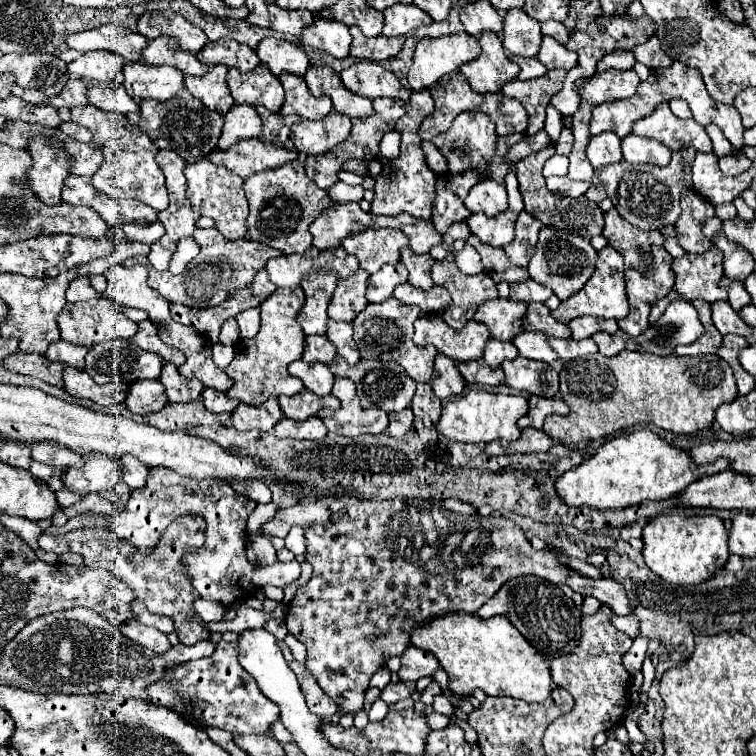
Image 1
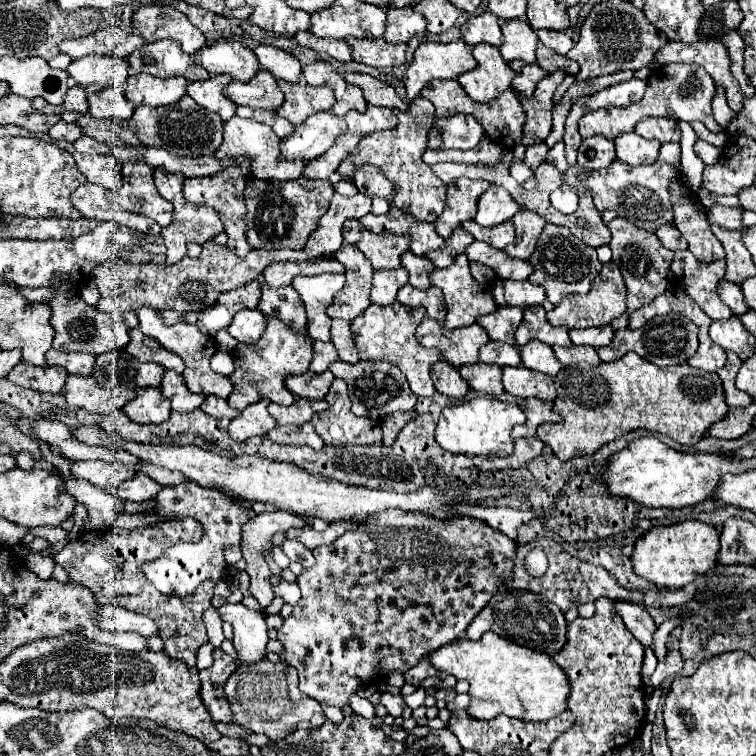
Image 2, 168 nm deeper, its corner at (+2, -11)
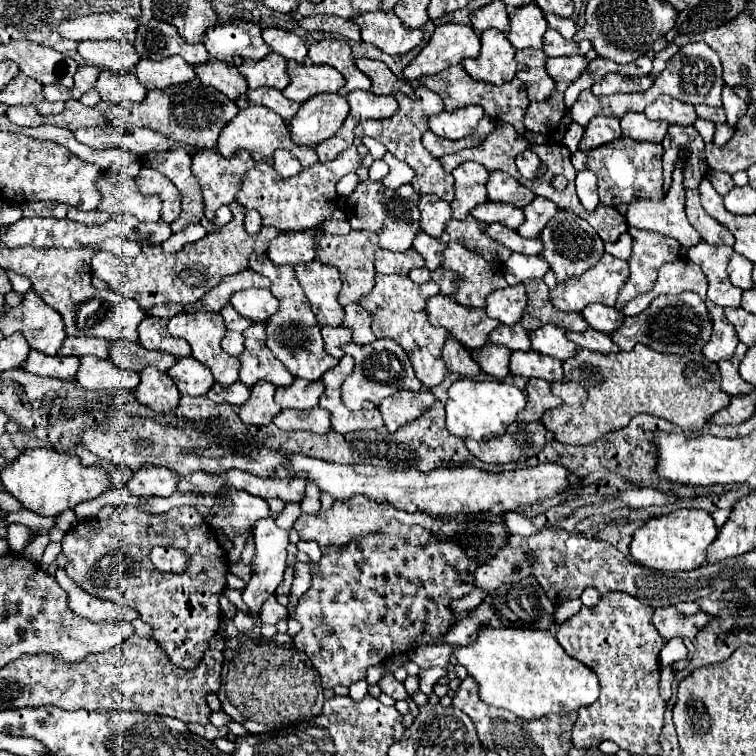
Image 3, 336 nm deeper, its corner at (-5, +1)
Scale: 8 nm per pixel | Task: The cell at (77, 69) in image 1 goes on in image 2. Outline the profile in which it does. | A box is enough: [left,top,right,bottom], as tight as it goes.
[67,56,127,88]

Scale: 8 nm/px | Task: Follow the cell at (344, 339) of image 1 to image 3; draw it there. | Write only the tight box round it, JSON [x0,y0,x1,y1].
[344,304,376,344]

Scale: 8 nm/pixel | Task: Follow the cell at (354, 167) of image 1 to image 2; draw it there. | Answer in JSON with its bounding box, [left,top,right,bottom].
[339,96,447,222]

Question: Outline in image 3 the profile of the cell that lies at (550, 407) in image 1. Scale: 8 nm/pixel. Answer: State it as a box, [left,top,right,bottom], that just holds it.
[518,378,562,422]

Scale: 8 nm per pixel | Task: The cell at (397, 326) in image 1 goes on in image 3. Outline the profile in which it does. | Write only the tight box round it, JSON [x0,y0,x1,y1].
[358,274,448,388]

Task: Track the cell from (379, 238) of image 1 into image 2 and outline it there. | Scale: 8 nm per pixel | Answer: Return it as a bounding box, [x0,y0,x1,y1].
[343,218,409,270]

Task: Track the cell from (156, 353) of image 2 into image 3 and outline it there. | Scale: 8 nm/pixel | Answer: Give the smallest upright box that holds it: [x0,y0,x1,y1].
[138,316,190,358]

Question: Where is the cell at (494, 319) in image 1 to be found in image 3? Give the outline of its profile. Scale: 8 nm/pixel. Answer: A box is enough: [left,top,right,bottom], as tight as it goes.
[486,284,526,326]

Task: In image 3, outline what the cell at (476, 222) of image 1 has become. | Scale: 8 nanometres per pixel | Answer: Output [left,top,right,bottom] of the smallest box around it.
[472,202,524,228]

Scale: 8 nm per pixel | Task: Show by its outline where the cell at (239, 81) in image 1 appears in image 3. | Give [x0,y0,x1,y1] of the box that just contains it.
[240,52,288,90]

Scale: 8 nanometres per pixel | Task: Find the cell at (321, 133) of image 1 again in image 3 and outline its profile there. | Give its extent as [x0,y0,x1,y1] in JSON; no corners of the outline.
[288,94,348,146]

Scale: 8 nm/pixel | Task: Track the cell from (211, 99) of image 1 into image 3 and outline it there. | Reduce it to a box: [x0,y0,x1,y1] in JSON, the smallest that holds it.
[194,60,248,100]

